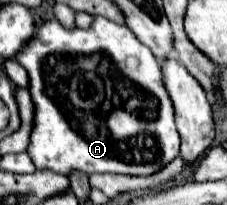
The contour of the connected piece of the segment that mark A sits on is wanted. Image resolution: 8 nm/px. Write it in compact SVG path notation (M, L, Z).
M96 16L94 22L90 24L90 28L68 30L58 20L50 20L50 22L42 24L38 28L38 34L34 36L34 40L30 40L22 48L22 52L16 56L16 60L28 72L30 94L32 94L32 100L34 100L34 106L36 106L36 122L34 122L30 146L26 150L28 156L32 158L32 162L36 164L36 168L52 170L52 172L64 174L64 176L70 176L72 172L82 172L82 174L112 172L112 174L126 174L126 176L150 176L150 174L160 172L166 164L170 164L178 156L180 136L178 136L176 124L174 124L174 106L172 106L172 100L170 100L168 90L164 86L162 64L152 56L152 52L148 52L148 48L144 48L144 44L140 44L140 40L136 40L136 36L132 36L132 30L128 26L112 24L110 20L104 20L102 16Z

